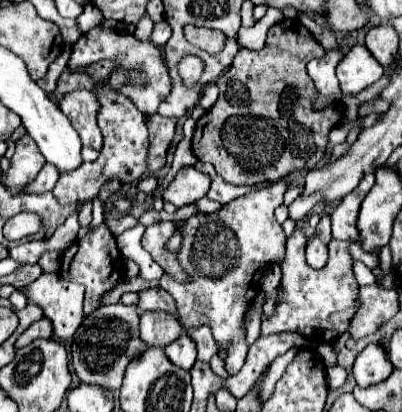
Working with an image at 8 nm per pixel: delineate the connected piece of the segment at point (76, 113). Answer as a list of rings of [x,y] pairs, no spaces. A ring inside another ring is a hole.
[[[75,90],[75,92],[63,94],[63,98],[59,100],[59,108],[71,120],[83,146],[91,146],[95,150],[99,150],[103,146],[103,136],[101,136],[101,130],[99,130],[97,118],[95,118],[99,104],[97,104],[93,92]]]

